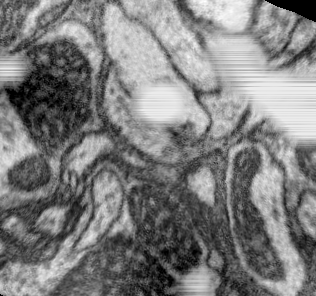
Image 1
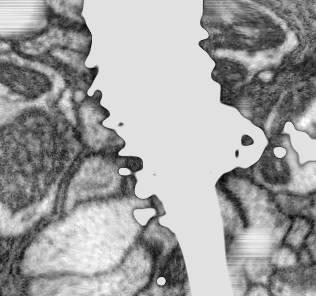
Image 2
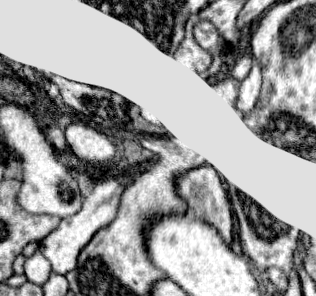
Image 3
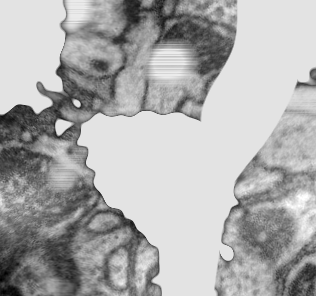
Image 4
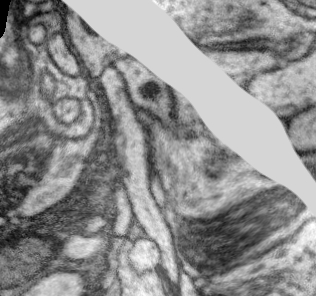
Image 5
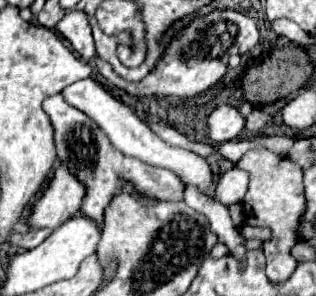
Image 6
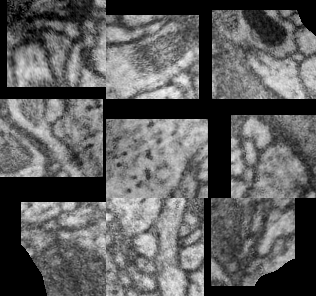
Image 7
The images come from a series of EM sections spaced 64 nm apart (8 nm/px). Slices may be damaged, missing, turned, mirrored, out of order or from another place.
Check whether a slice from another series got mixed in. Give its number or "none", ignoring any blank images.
7

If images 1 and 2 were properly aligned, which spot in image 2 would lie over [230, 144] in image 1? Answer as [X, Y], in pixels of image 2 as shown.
[250, 180]

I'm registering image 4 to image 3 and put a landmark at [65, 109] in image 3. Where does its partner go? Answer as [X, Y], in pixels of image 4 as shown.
[43, 121]

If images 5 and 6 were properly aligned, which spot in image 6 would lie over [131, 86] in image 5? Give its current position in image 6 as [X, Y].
[84, 116]

